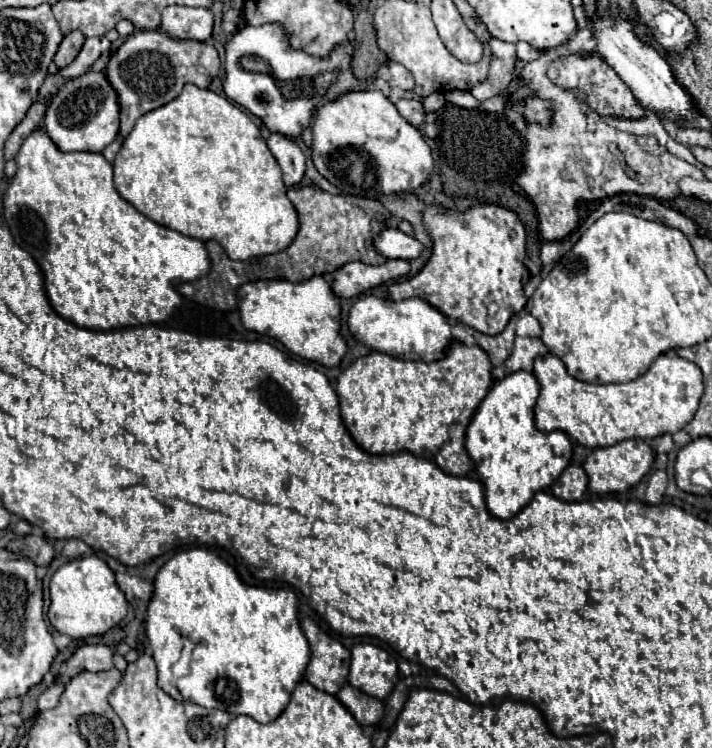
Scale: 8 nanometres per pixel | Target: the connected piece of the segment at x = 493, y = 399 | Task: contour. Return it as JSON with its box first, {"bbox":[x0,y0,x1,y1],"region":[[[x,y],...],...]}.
{"bbox":[466,370,572,520],"region":[[[524,370],[508,374],[504,380],[492,384],[492,388],[488,390],[486,398],[480,402],[466,430],[466,452],[474,462],[478,480],[484,484],[486,506],[490,514],[500,520],[510,520],[512,516],[516,516],[534,498],[536,492],[548,488],[558,478],[558,474],[562,474],[562,470],[570,464],[572,458],[572,442],[566,432],[542,434],[540,430],[536,430],[532,408],[536,404],[538,392],[540,386],[534,374]]]}

